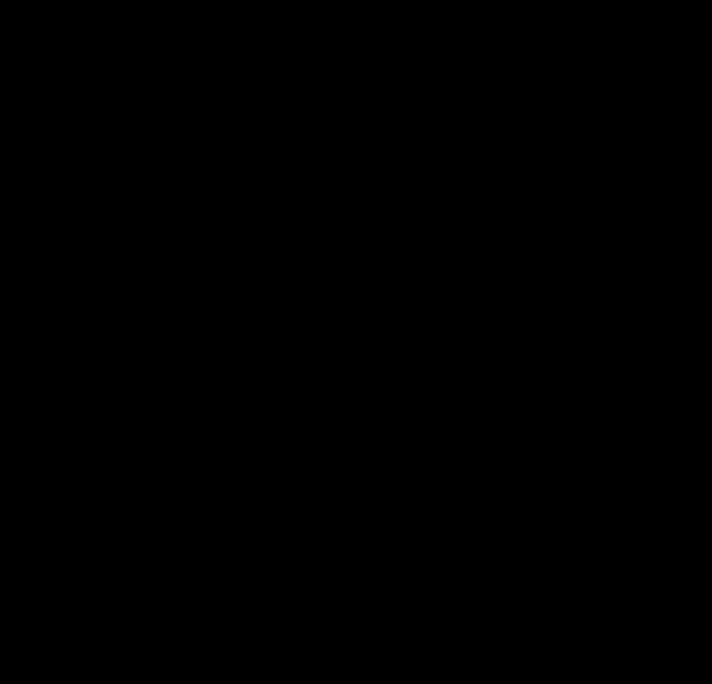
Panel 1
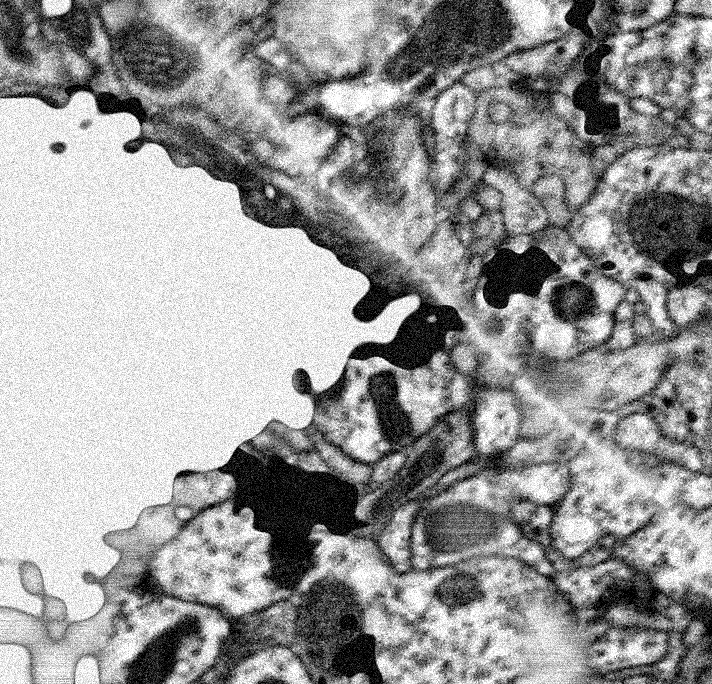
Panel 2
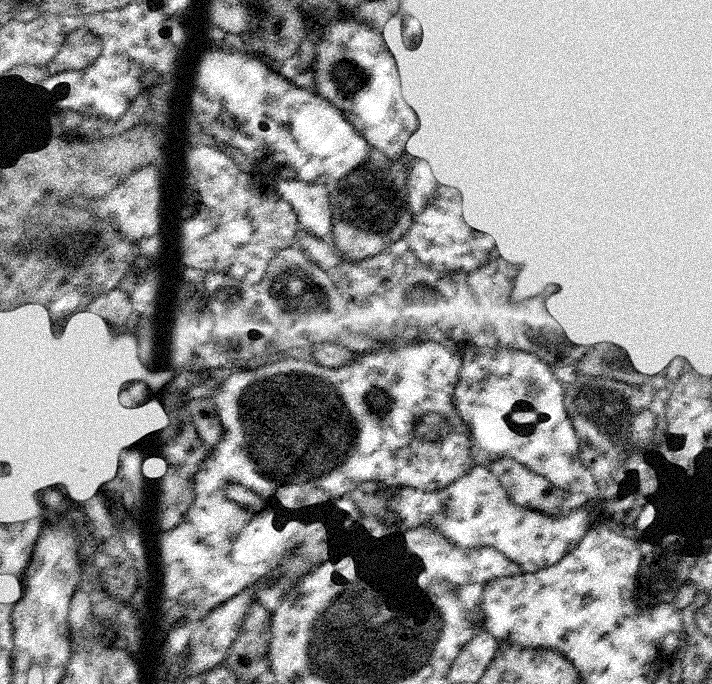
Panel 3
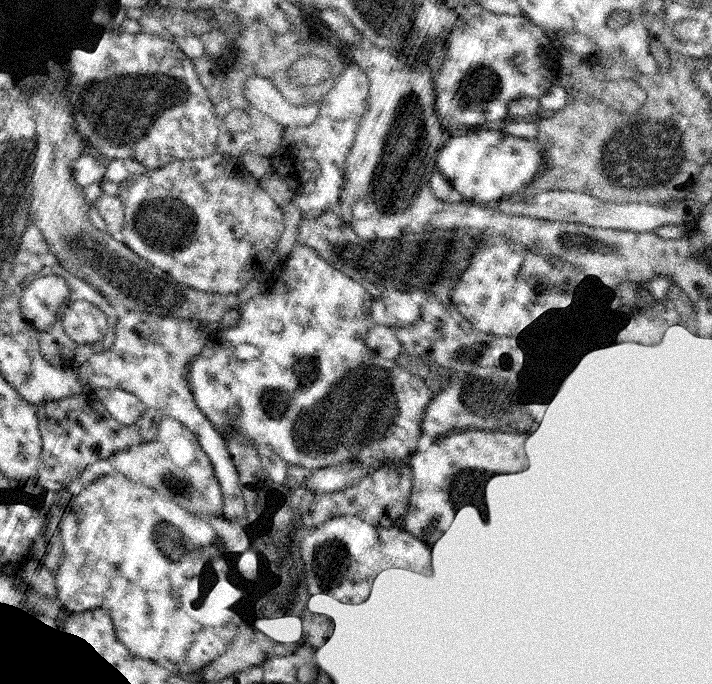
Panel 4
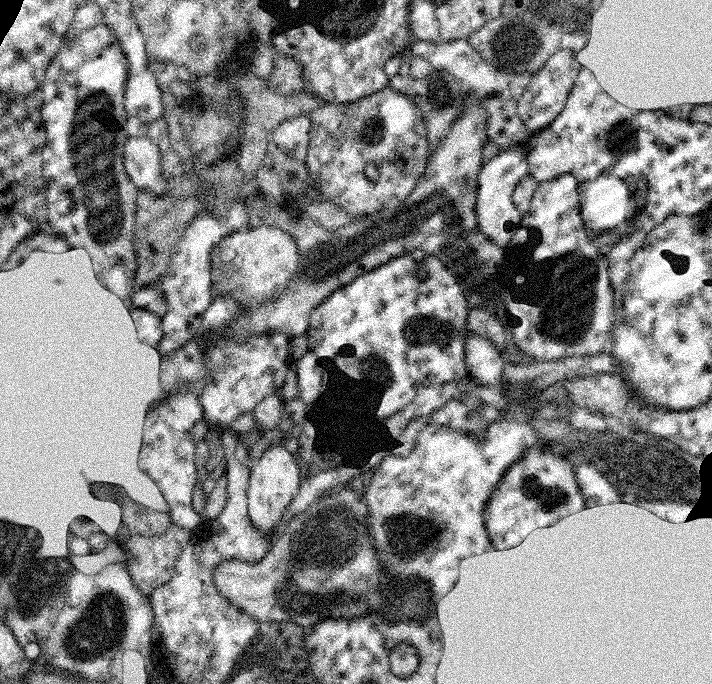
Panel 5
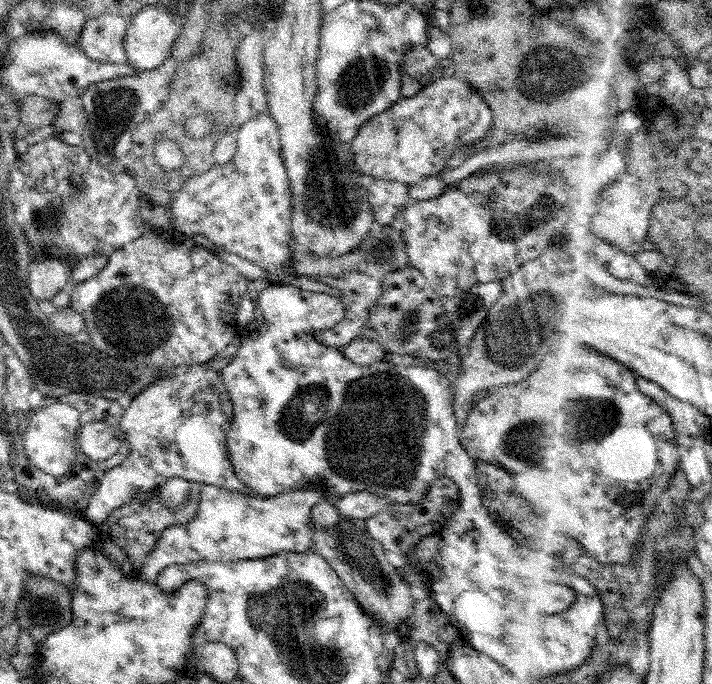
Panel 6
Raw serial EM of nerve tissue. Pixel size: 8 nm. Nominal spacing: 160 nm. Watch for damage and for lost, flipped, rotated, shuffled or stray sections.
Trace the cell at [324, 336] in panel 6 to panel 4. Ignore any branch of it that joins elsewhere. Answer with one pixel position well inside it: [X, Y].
[395, 308]

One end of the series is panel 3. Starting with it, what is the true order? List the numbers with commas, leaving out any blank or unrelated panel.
3, 6, 4, 2, 5

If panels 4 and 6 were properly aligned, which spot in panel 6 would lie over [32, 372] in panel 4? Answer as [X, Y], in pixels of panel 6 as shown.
[65, 500]

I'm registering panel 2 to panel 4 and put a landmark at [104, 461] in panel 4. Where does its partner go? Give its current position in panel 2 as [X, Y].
[537, 541]

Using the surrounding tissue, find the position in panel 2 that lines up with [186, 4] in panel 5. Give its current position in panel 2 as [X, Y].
[623, 75]

